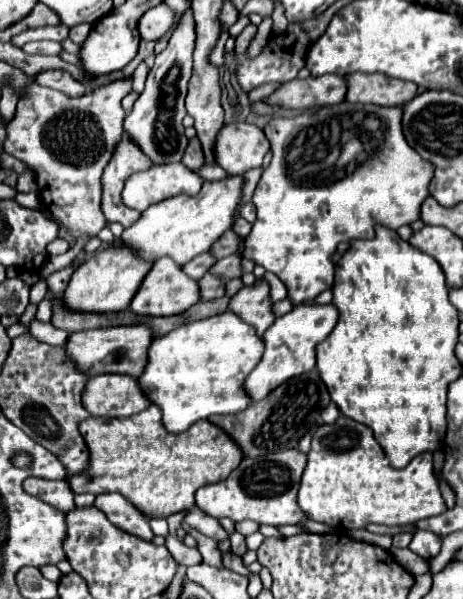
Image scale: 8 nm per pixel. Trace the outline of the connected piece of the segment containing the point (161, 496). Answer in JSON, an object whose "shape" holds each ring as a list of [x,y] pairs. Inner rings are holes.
{"shape":[[[155,406],[121,420],[87,418],[79,424],[79,432],[89,448],[89,466],[65,478],[73,494],[117,492],[147,520],[189,510],[195,504],[197,488],[225,480],[243,458],[237,444],[207,420],[199,420],[181,434],[165,432]]]}

